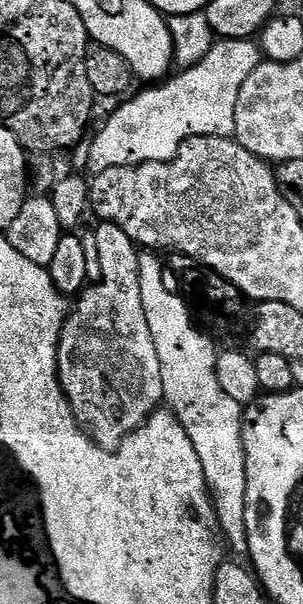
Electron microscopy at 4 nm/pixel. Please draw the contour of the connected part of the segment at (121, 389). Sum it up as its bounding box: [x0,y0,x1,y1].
[58,221,164,450]

